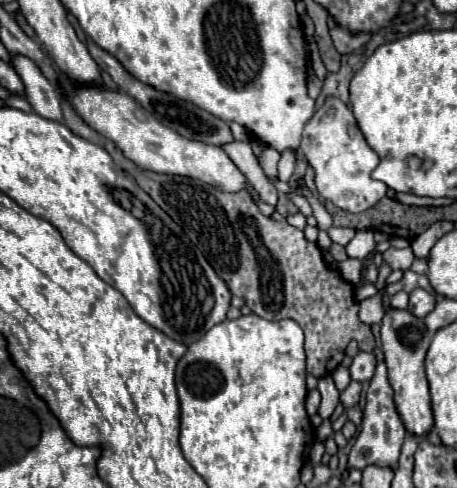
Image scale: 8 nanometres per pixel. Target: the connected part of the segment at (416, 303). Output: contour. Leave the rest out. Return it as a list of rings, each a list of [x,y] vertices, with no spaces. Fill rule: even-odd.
[[[413,289],[411,293],[409,293],[409,311],[415,315],[415,317],[419,317],[419,319],[423,319],[433,307],[435,307],[435,303],[437,303],[437,299],[431,295],[431,293],[427,293],[425,289]]]

